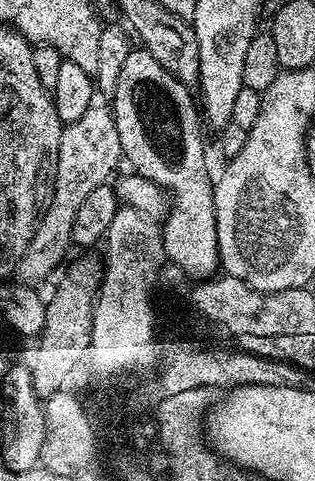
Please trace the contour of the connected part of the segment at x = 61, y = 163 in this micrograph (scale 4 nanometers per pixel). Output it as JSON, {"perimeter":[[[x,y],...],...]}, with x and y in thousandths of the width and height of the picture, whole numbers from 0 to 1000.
{"perimeter":[[[324,212],[295,214],[283,229],[270,229],[270,237],[257,237],[257,245],[244,245],[244,254],[203,264],[181,304],[175,385],[60,547],[54,574],[63,574],[63,584],[137,582],[187,547],[197,551],[216,538],[213,516],[229,514],[232,453],[244,447],[244,435],[270,422],[273,407],[292,395],[308,395],[308,387],[343,380],[368,364],[365,347],[387,333],[390,314],[384,287],[371,287],[365,235],[343,218],[337,225]]]}

